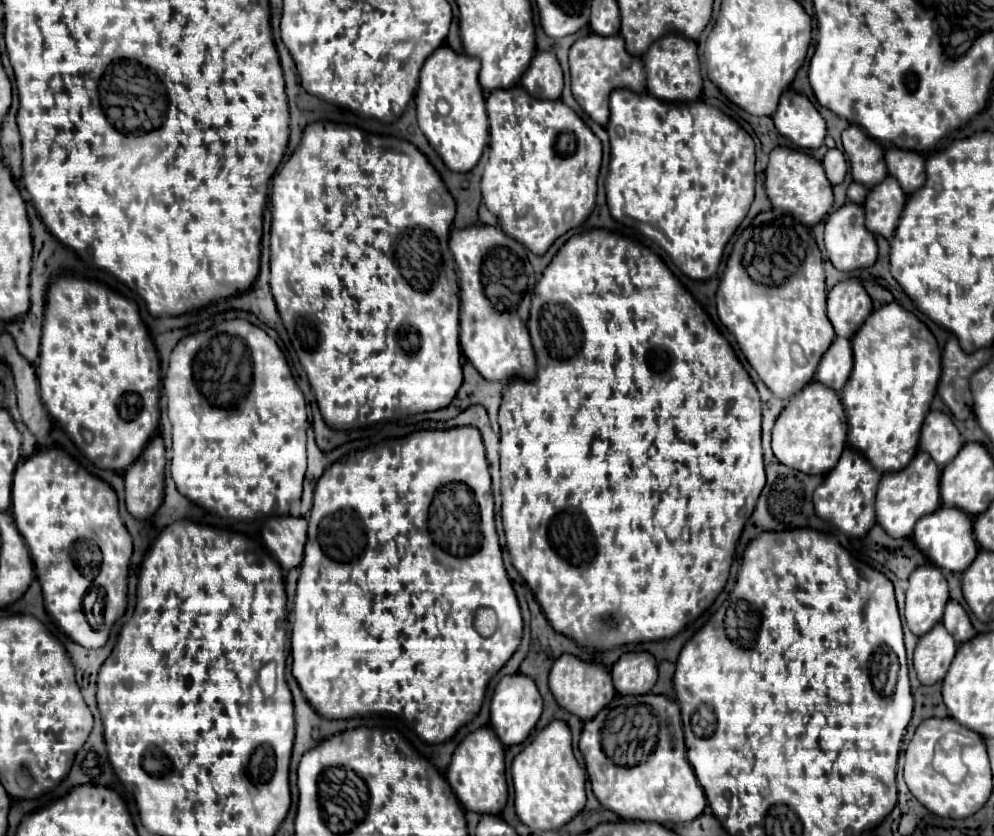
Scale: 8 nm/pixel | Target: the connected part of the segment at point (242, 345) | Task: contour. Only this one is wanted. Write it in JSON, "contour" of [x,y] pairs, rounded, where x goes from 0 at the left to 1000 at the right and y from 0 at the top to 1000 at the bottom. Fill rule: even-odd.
{"contour":[[[227,383],[221,388],[221,397],[219,392],[211,392],[207,397],[197,397],[191,400],[187,404],[183,404],[177,416],[171,423],[171,438],[169,445],[163,455],[165,462],[165,471],[169,476],[169,500],[173,505],[173,572],[177,577],[177,584],[181,591],[185,591],[189,598],[193,598],[195,603],[219,615],[221,620],[239,620],[239,622],[256,622],[262,617],[284,617],[290,615],[292,603],[302,598],[304,593],[304,577],[306,577],[306,565],[308,565],[308,514],[310,514],[310,495],[308,495],[308,481],[306,481],[306,471],[300,464],[300,459],[296,457],[296,450],[290,440],[290,433],[286,428],[286,423],[282,421],[280,411],[260,390],[252,388],[249,383]]]}

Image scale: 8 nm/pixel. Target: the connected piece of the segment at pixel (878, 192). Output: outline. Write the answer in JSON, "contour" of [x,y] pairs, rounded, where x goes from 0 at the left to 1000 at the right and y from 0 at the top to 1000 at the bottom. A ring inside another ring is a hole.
{"contour":[[[891,211],[885,220],[881,220],[881,225],[873,230],[873,237],[869,242],[871,273],[877,280],[885,280],[891,287],[897,287],[909,244],[911,232],[907,230],[903,215]]]}

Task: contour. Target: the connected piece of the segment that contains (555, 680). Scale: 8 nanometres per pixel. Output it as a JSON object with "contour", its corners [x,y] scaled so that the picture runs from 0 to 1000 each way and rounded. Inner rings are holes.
{"contour":[[[565,782],[563,787],[557,789],[551,816],[553,816],[553,825],[555,825],[561,844],[575,852],[577,856],[581,856],[588,864],[596,861],[596,856],[600,856],[620,830],[620,825],[616,821],[616,811],[608,797],[596,794],[596,792],[586,792],[584,787],[575,785],[575,782]]]}

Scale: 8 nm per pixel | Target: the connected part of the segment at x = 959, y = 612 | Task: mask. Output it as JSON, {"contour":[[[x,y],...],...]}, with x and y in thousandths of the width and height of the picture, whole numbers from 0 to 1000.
{"contour":[[[956,718],[956,720],[952,722],[948,746],[952,749],[952,754],[960,761],[960,766],[962,766],[964,770],[974,768],[974,766],[978,766],[978,763],[982,761],[982,754],[978,751],[972,730],[970,730],[962,718]]]}

